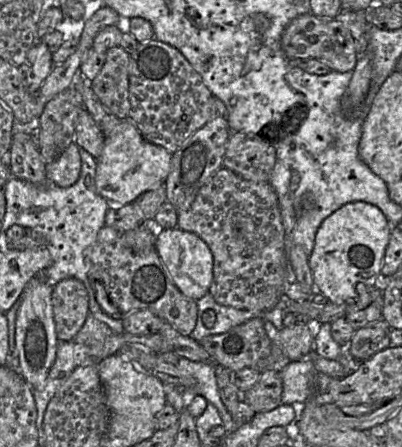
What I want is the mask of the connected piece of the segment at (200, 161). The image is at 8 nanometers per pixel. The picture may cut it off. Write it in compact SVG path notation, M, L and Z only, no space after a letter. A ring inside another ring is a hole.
M219 114L194 132L175 152L171 154L171 168L164 186L166 199L176 210L188 210L198 190L223 165L226 145L232 131L226 118Z

